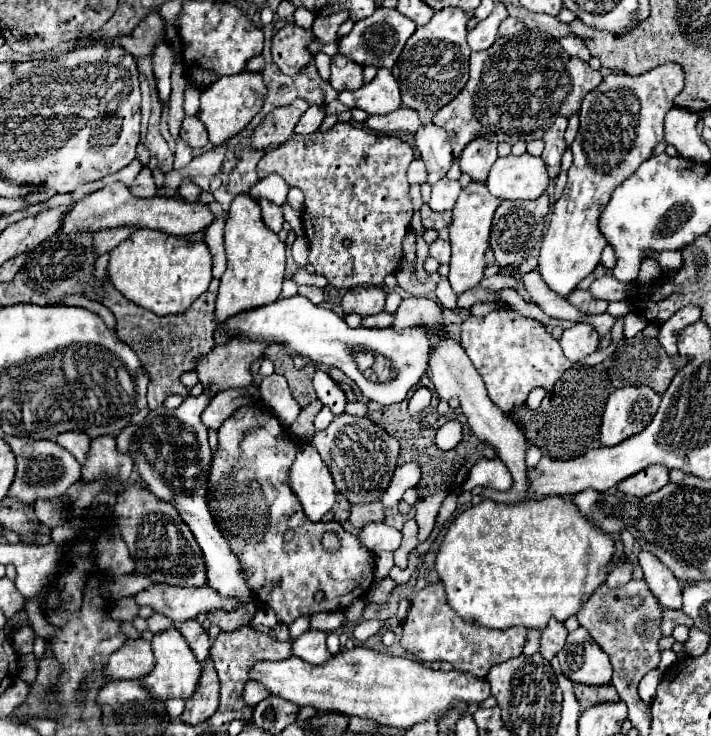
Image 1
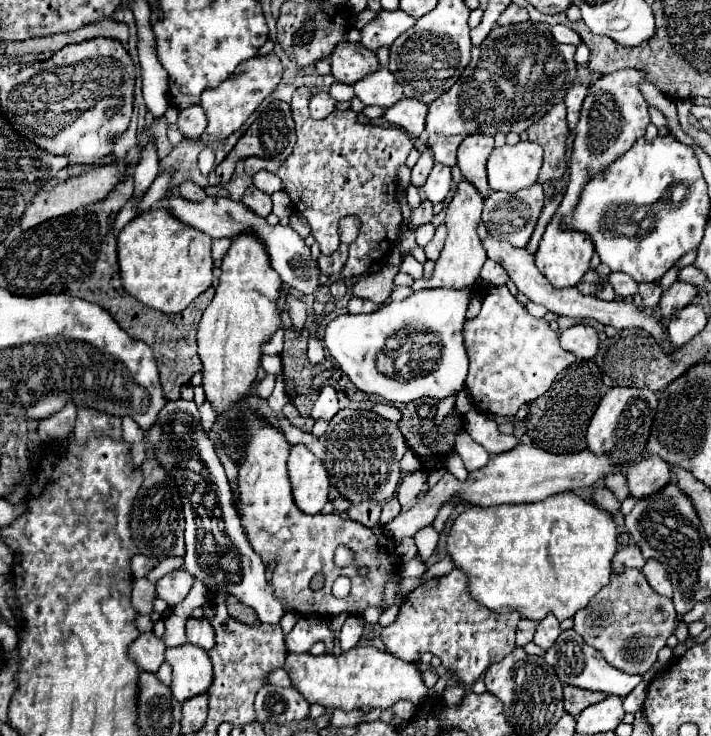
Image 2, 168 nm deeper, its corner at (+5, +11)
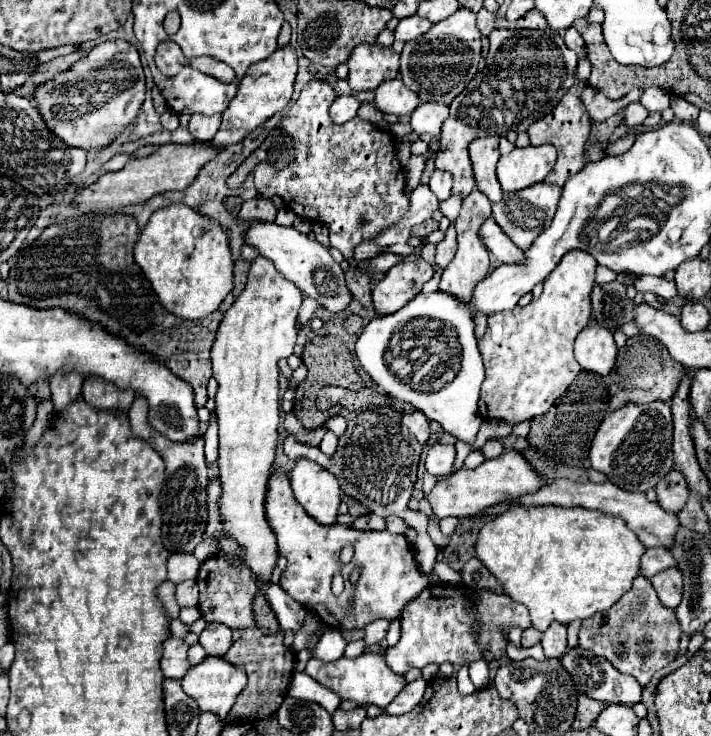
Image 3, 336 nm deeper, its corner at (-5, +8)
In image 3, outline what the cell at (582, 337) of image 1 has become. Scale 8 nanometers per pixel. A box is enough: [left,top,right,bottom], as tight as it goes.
[575,326,617,376]

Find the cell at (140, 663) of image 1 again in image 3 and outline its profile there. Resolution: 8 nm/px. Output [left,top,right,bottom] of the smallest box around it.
[161,638,189,678]

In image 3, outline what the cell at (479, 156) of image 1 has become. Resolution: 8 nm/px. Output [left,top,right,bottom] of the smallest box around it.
[469,136,501,204]

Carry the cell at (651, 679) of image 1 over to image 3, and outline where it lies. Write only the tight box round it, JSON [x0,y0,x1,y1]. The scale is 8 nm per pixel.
[559,648,643,704]

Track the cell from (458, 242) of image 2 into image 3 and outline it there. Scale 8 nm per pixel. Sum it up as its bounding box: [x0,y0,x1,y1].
[439,188,491,300]

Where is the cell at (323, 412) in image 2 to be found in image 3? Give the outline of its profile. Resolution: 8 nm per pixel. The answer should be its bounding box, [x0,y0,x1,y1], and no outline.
[325,414,347,436]

